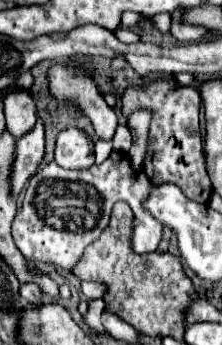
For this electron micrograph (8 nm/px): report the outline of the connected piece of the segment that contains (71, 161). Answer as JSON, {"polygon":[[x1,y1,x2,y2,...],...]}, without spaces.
{"polygon":[[64,129,56,141,54,161,64,169,88,169,94,163,92,139,82,129]]}

